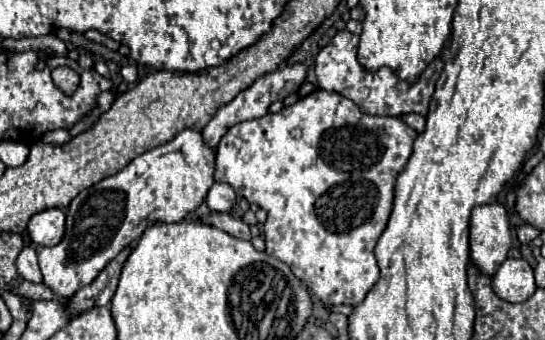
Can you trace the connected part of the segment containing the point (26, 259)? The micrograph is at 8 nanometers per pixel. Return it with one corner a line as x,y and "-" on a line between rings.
25,247
17,259
17,271
23,279
31,281
31,283
41,283
43,275
37,263
37,251
33,247

